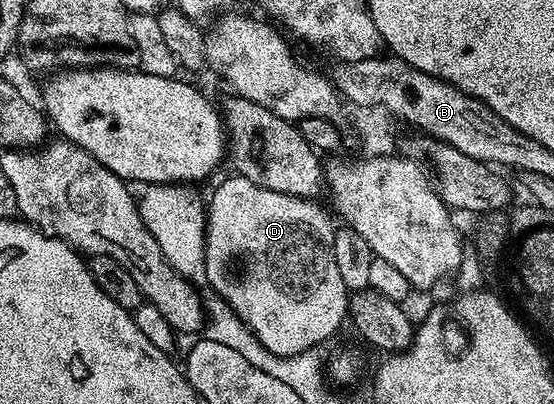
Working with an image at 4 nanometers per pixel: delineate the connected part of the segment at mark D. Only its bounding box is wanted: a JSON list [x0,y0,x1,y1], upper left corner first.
[205,176,350,358]

